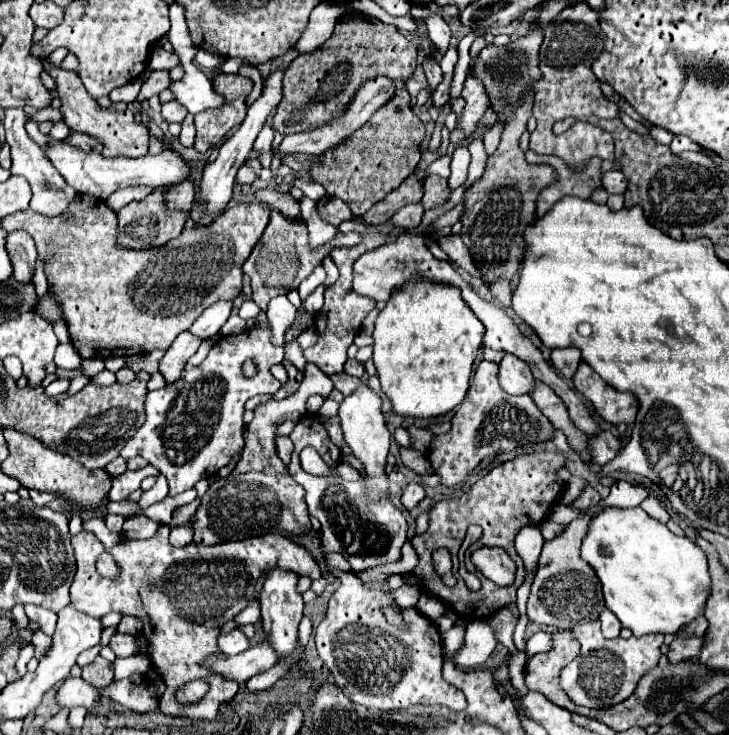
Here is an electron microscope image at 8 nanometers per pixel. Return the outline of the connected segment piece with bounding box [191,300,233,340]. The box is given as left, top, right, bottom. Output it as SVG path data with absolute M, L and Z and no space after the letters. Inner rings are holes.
M221 300L221 302L217 302L217 304L209 306L209 308L193 322L191 334L197 336L199 340L205 340L205 338L215 336L215 334L221 330L221 326L227 322L227 318L231 316L231 306L233 306L233 304L231 304L231 302L225 302L225 300Z

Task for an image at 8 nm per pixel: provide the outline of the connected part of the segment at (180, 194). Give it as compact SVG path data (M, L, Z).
M191 180L183 182L183 184L177 184L173 186L171 190L165 192L167 196L167 206L169 210L189 210L195 202L195 186Z

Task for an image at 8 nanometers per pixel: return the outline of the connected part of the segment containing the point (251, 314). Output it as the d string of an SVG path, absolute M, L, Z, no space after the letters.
M245 300L243 306L239 308L239 316L241 316L243 320L251 320L251 318L255 318L257 314L261 314L261 310L259 310L259 306L257 306L253 300Z

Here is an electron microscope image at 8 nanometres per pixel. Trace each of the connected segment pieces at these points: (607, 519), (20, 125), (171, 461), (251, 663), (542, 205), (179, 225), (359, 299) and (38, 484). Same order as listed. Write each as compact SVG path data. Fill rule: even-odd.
M605 508L593 518L589 534L581 546L581 558L593 564L601 584L605 606L619 618L619 622L633 632L633 636L663 634L677 636L681 628L697 620L705 612L705 600L711 592L711 576L707 554L687 536L675 536L665 524L649 518L645 510L637 508Z
M9 108L5 110L5 132L7 132L7 144L11 148L11 158L13 158L13 166L11 166L11 174L21 174L27 178L27 182L31 184L31 210L45 214L45 216L59 216L65 212L65 208L69 206L69 202L75 198L77 190L71 188L69 184L65 184L63 176L57 172L57 168L47 160L45 152L27 136L25 132L25 122L29 120L29 116L25 114L23 108Z
M249 330L237 336L223 336L209 352L209 356L199 364L199 366L185 366L181 378L161 390L153 390L147 392L145 396L145 424L139 428L139 432L127 440L127 444L121 448L121 456L125 460L135 458L135 456L143 456L147 462L151 462L161 474L167 476L169 480L169 494L177 496L189 488L195 486L195 482L199 482L201 478L209 478L211 474L219 472L219 468L223 468L225 464L229 464L233 458L239 460L241 458L241 450L245 446L243 442L243 404L257 394L273 394L279 390L279 382L271 376L269 366L271 364L279 364L283 360L283 348L275 348L271 344L271 330ZM247 360L255 362L257 372L247 378L243 374L243 364Z
M261 640L259 644L247 648L245 652L237 656L221 654L221 656L207 658L209 668L213 668L215 672L221 672L225 678L237 680L239 684L243 684L245 680L249 680L255 674L269 670L275 662L277 662L277 652L273 652L273 648L265 644L265 640Z
M527 152L529 164L547 164L557 172L557 182L549 184L541 190L537 200L537 218L545 216L553 208L557 200L563 196L579 196L579 198L591 198L591 192L601 188L601 158L591 158L587 162L587 168L583 172L573 172L561 158L555 156L543 156L535 152Z
M165 184L165 186L159 186L155 188L147 198L143 198L141 202L131 202L127 204L125 208L121 208L117 212L117 218L119 218L119 244L125 246L125 248L133 248L133 250L139 250L139 248L153 248L153 246L163 246L165 242L177 238L187 222L187 218L191 216L189 212L169 212L165 208L165 198L163 198L163 192L165 188L169 188L171 184Z
M353 218L353 220L347 220L339 226L341 232L351 232L351 230L357 230L363 234L363 242L359 246L353 246L353 248L333 248L329 252L331 260L337 264L339 268L339 280L333 284L333 286L327 286L325 288L325 304L323 308L315 314L315 330L319 332L319 342L307 350L303 350L303 356L307 362L315 364L319 370L323 370L325 374L339 374L343 372L343 364L347 360L347 348L353 344L353 338L355 334L361 330L361 322L363 318L375 308L375 302L367 296L359 296L353 292L351 288L351 280L353 280L353 262L357 260L357 256L365 254L365 252L371 252L375 248L379 248L381 244L387 244L389 238L387 234L383 234L377 226L369 226L367 222L359 220L359 218Z
M5 428L3 432L9 444L9 458L1 464L1 470L5 474L21 480L21 484L29 490L35 488L39 492L55 494L57 500L65 502L71 510L93 512L93 514L105 512L111 490L111 476L105 470L87 470L81 464L77 464L73 458L65 456L63 452L47 448L37 438L21 434L13 428Z

